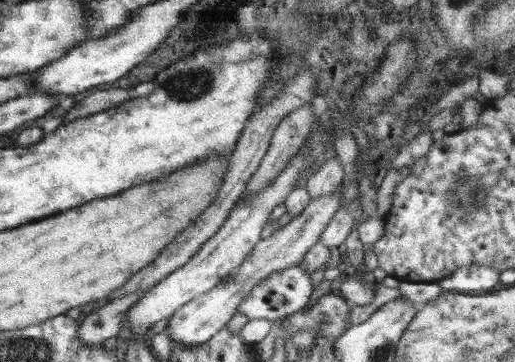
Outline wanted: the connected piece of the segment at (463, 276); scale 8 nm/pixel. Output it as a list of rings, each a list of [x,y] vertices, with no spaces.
[[[473,264],[461,267],[437,283],[444,291],[479,294],[492,291],[499,282],[499,271],[491,266]]]

